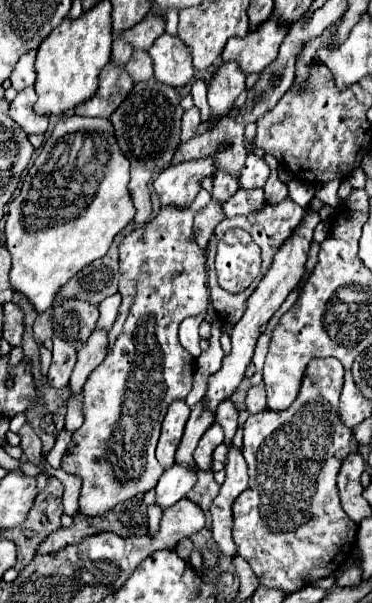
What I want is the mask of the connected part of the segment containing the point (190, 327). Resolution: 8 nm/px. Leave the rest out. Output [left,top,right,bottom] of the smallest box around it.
[179,310,207,358]

